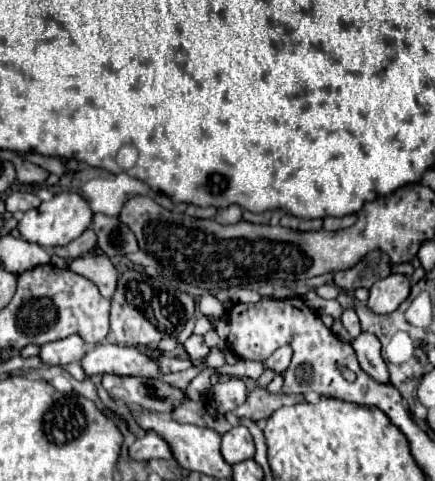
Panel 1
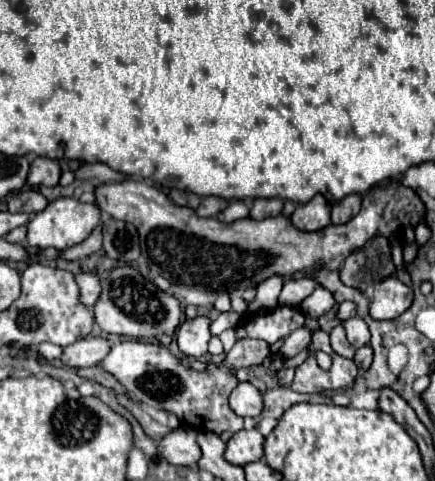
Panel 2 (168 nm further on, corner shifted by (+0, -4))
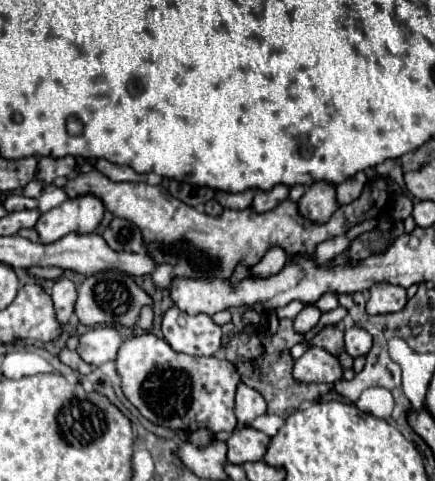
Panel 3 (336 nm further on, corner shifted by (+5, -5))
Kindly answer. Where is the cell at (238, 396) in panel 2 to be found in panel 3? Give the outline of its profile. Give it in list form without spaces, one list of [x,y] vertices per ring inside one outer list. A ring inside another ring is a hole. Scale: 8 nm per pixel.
[[[240,383],[236,389],[236,419],[240,425],[250,425],[258,415],[266,413],[266,401],[258,391]]]

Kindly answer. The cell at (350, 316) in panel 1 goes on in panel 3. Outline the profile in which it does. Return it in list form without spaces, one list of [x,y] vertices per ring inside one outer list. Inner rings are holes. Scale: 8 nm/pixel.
[[[358,325],[346,329],[346,333],[344,333],[344,349],[346,349],[346,353],[350,357],[366,355],[370,351],[370,347],[372,347],[372,335],[366,329],[362,329]]]

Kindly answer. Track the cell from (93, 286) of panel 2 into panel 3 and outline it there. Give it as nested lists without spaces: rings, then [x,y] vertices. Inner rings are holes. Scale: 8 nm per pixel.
[[[60,277],[52,291],[52,301],[54,301],[54,307],[56,307],[56,315],[58,315],[58,321],[60,323],[68,323],[70,315],[74,313],[74,305],[76,305],[76,299],[78,299],[78,287],[74,281],[70,281],[68,277]]]

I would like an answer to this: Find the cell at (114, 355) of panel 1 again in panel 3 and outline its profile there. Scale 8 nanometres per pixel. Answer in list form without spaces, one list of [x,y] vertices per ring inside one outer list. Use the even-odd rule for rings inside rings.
[[[144,333],[132,339],[126,339],[116,355],[116,371],[122,379],[122,389],[126,399],[140,411],[142,417],[148,421],[168,427],[168,429],[182,429],[182,431],[196,431],[196,429],[210,429],[212,433],[218,431],[234,431],[236,429],[236,415],[234,415],[234,393],[236,385],[240,383],[240,375],[236,367],[218,357],[192,357],[184,353],[172,351],[172,347],[158,339],[152,333]]]

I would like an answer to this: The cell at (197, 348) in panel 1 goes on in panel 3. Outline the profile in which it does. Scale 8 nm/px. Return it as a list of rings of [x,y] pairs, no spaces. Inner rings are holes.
[[[178,307],[164,313],[162,333],[174,351],[186,355],[214,355],[222,345],[220,327],[208,315],[186,315]]]

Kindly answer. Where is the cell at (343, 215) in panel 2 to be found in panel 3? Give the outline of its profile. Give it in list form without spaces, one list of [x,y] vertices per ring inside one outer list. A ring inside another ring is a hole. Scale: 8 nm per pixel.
[[[358,173],[354,179],[340,183],[336,187],[336,199],[338,199],[338,203],[340,205],[348,205],[354,199],[358,199],[360,193],[362,193],[362,189],[364,189],[364,183],[366,183],[366,175],[364,173]]]

